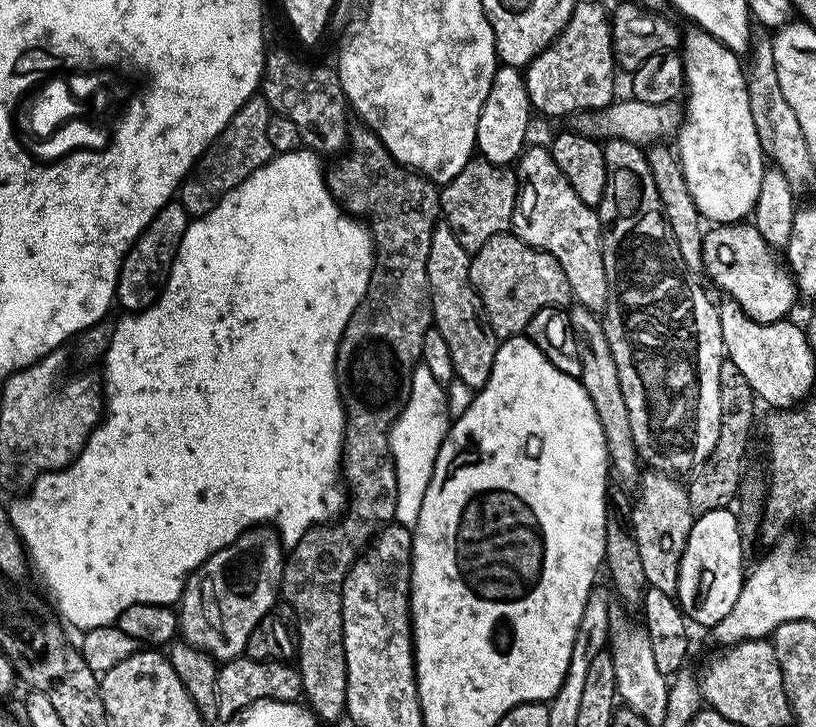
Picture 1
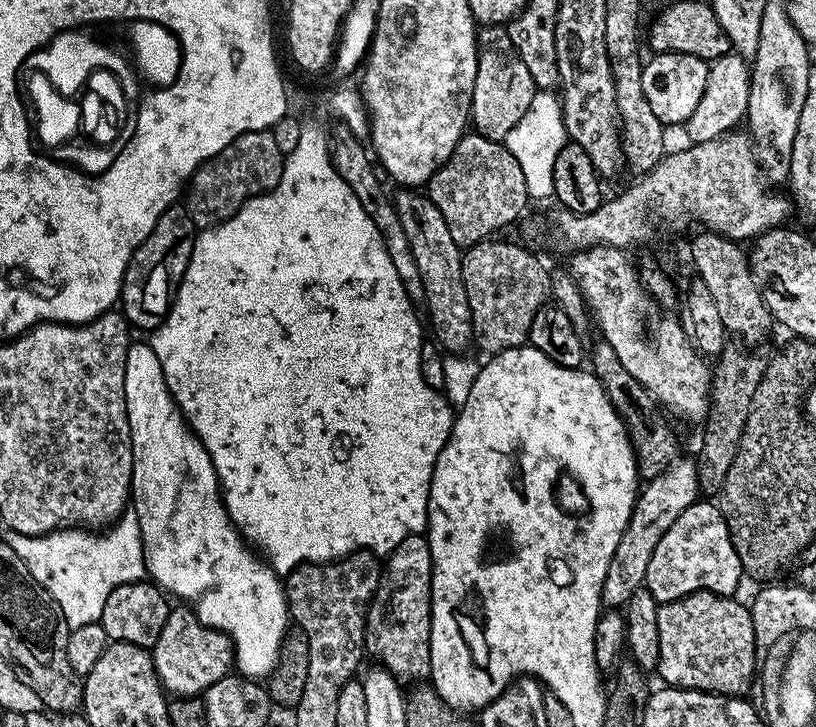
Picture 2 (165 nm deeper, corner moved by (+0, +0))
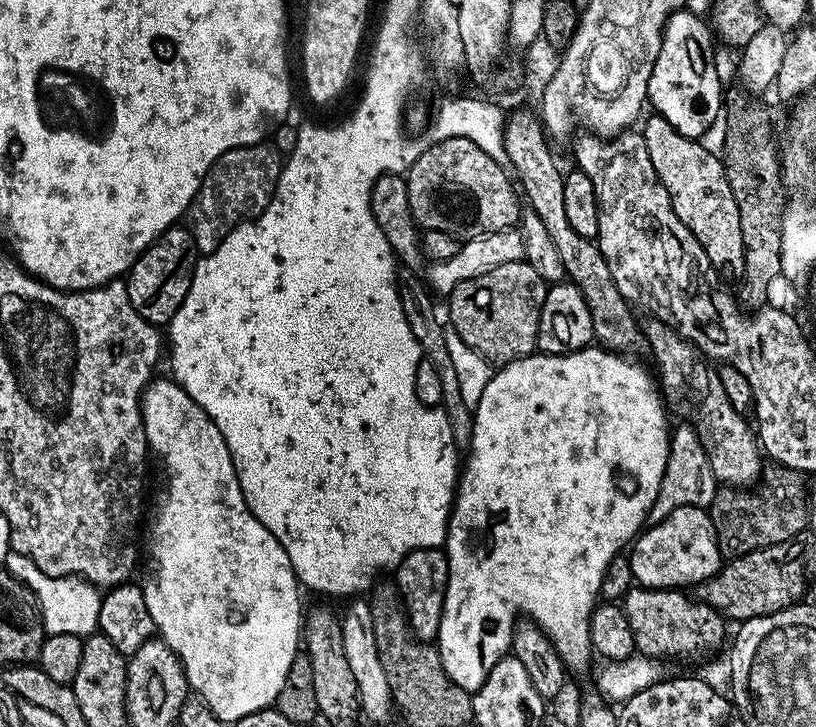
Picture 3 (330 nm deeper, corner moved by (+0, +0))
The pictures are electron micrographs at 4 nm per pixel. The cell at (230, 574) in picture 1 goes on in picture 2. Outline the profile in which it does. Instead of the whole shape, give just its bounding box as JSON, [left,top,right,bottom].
[150,607,234,698]

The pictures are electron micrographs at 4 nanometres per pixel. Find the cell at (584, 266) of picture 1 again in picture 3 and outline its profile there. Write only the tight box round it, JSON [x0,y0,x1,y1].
[643,318,762,489]

